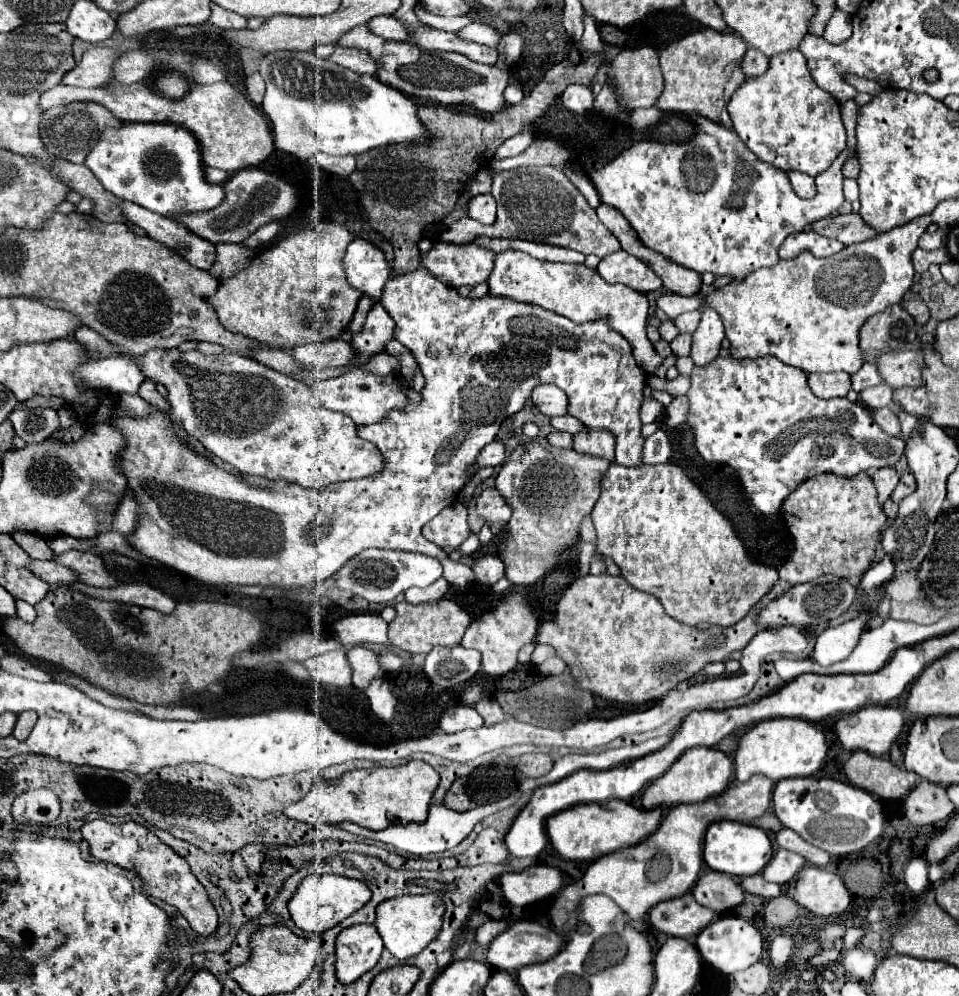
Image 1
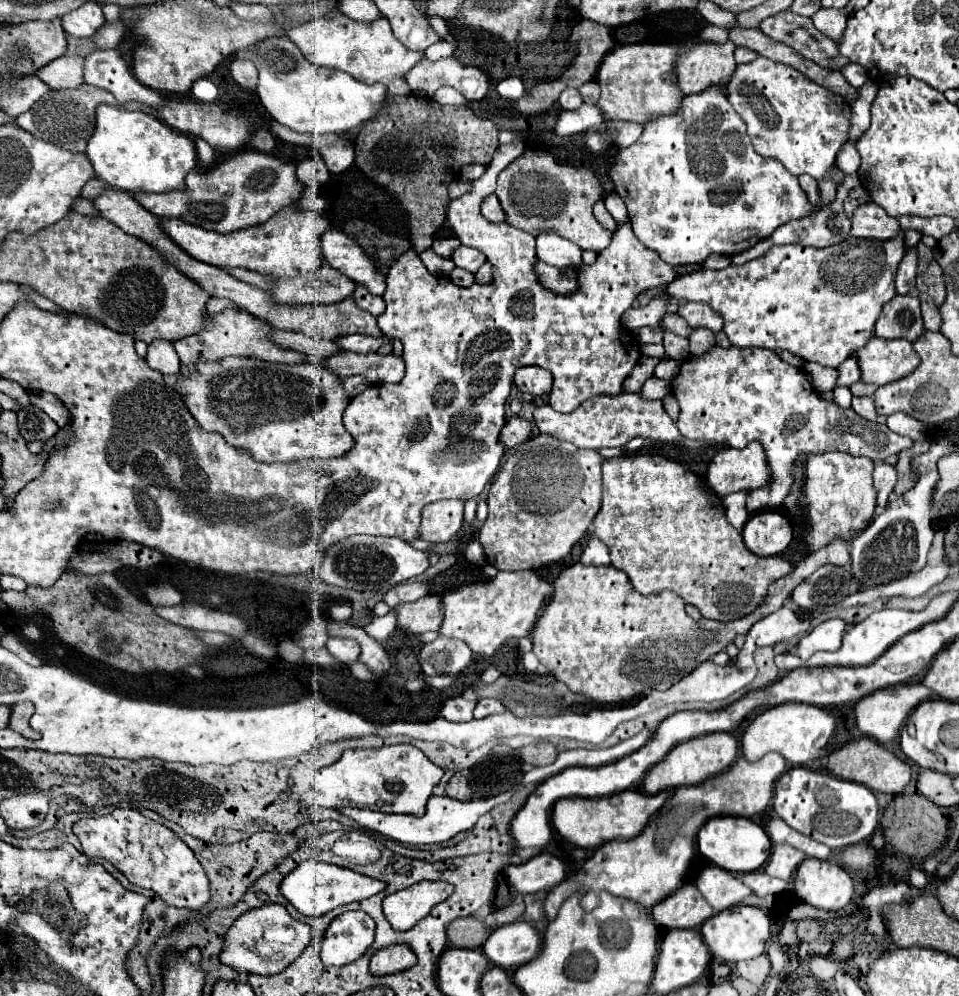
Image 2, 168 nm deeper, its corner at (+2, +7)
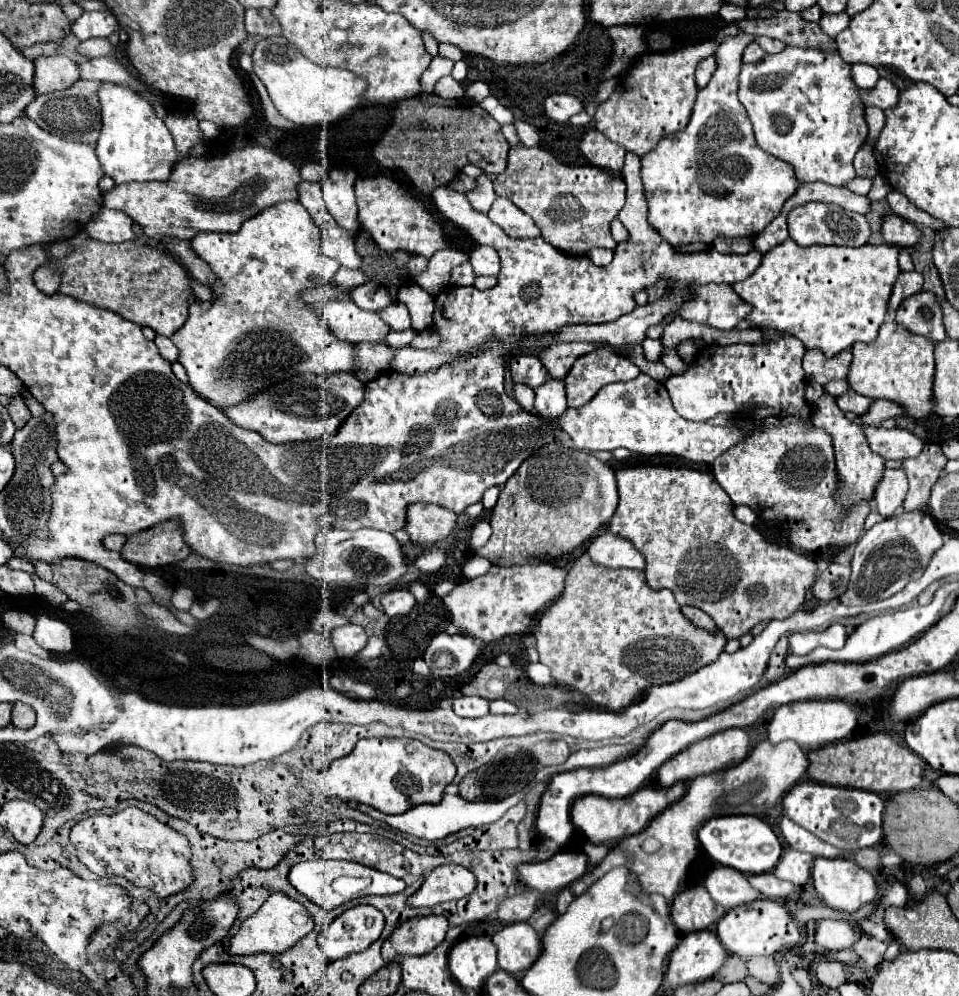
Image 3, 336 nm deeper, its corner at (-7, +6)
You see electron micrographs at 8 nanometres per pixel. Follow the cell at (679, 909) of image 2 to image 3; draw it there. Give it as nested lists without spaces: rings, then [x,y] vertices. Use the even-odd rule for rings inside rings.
[[[693,886],[675,896],[671,918],[681,932],[697,932],[713,928],[727,910],[713,902],[705,886]]]

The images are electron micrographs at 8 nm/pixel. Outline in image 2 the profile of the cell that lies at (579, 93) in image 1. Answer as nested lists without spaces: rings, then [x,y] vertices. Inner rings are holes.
[[[574,87],[564,89],[564,91],[560,93],[560,99],[558,99],[558,101],[560,101],[562,109],[576,109],[576,107],[582,105],[582,97],[580,97],[578,89],[574,89]]]

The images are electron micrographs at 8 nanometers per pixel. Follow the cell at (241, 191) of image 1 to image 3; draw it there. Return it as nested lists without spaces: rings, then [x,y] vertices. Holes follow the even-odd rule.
[[[245,146],[241,150],[233,150],[221,158],[185,158],[173,168],[169,182],[133,182],[133,184],[119,184],[103,198],[103,206],[111,210],[119,210],[133,218],[135,224],[141,226],[141,232],[147,238],[163,242],[165,238],[179,238],[185,236],[183,230],[193,232],[237,232],[239,226],[259,214],[261,210],[273,206],[279,200],[297,200],[297,184],[301,182],[299,170],[287,158],[281,158],[269,148],[263,146]]]

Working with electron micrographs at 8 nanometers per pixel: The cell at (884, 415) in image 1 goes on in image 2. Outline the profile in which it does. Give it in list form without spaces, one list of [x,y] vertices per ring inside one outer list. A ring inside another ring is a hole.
[[[854,397],[852,407],[860,417],[866,417],[868,421],[878,421],[880,419],[880,415],[876,413],[876,405],[874,405],[872,397]]]

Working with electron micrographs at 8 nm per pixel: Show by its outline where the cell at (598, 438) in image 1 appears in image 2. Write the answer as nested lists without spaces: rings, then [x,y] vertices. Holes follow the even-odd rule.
[[[620,393],[616,397],[592,397],[590,401],[586,401],[584,405],[580,405],[576,411],[572,413],[558,413],[554,411],[550,405],[542,405],[534,411],[534,421],[540,429],[540,433],[548,433],[560,441],[568,441],[576,447],[582,447],[582,449],[602,449],[602,447],[624,447],[632,437],[636,435],[642,435],[646,439],[652,439],[652,441],[674,441],[678,445],[686,445],[690,451],[700,451],[702,445],[706,443],[700,443],[700,441],[690,441],[690,439],[684,439],[676,427],[676,423],[666,415],[664,407],[660,401],[652,401],[652,403],[646,403],[640,399],[638,393]]]

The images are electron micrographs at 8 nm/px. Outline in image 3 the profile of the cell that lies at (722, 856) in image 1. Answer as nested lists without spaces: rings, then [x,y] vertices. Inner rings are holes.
[[[717,816],[705,822],[697,838],[703,846],[703,850],[719,864],[731,866],[743,874],[763,874],[765,870],[773,870],[779,856],[781,856],[781,842],[771,830],[767,822],[763,822],[757,816]],[[715,832],[719,832],[715,836]]]

